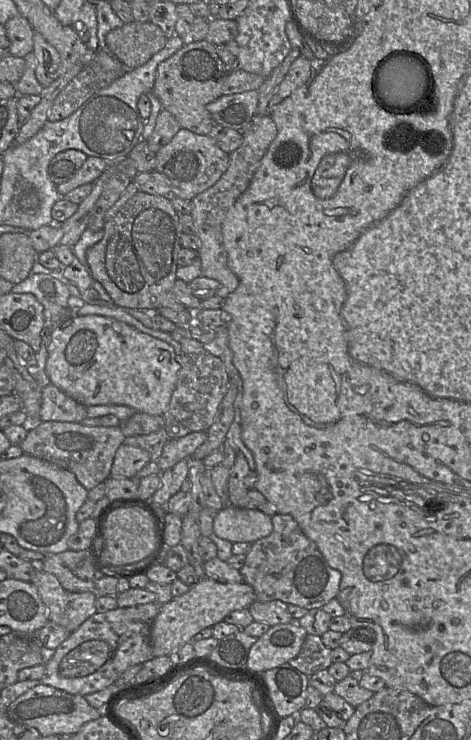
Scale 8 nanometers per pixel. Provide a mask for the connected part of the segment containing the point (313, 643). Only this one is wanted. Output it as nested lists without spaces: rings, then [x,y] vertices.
[[[307,634],[299,654],[288,663],[310,677],[320,670],[328,669],[333,663],[331,649],[324,645],[319,635]]]

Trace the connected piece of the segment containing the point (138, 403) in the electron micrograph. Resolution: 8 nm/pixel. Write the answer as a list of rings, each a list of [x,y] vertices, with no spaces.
[[[101,315],[72,317],[57,327],[46,360],[50,383],[76,402],[86,407],[124,405],[150,415],[168,410],[179,370],[170,344]]]

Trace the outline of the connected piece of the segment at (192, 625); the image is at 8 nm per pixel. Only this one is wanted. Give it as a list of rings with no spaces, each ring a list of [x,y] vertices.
[[[207,577],[199,579],[185,594],[160,605],[150,629],[153,656],[169,656],[184,644],[192,642],[201,630],[224,621],[232,611],[248,608],[254,601],[256,601],[254,590],[245,582],[222,583]]]

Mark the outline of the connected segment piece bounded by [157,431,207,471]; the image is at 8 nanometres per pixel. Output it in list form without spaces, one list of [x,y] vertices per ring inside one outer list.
[[[207,432],[189,433],[181,438],[170,439],[164,446],[157,461],[161,471],[165,471],[183,459],[192,458],[193,453],[207,439]]]

